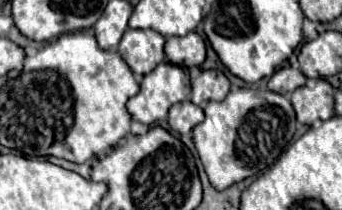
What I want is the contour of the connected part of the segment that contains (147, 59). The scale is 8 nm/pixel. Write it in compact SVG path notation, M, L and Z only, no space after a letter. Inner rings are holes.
M128 28L118 44L118 52L136 78L140 78L164 60L164 42L164 36L156 30Z

